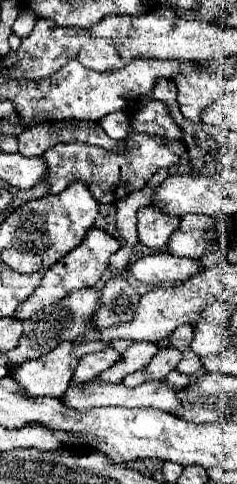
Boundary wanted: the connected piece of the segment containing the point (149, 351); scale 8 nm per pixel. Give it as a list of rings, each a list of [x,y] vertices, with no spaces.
[[[119,339],[119,341],[113,341],[111,347],[117,347],[117,351],[121,353],[121,361],[117,365],[109,367],[105,373],[101,373],[101,377],[97,377],[95,381],[109,381],[109,383],[117,385],[123,381],[123,377],[127,373],[141,369],[141,365],[145,367],[149,357],[153,357],[157,353],[157,343],[147,343],[147,341]]]

